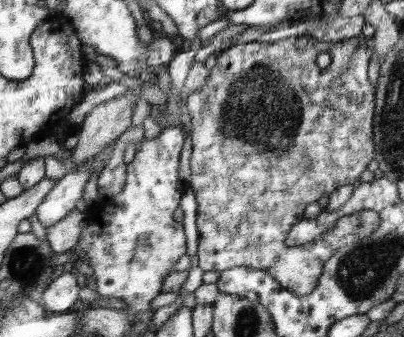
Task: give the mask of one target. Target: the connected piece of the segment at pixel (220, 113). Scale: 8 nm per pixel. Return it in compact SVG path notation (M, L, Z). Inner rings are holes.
M358 34L356 37L344 39L342 41L318 41L304 35L290 36L289 38L277 40L273 43L256 42L242 39L242 42L222 49L216 53L216 66L210 70L208 82L196 91L188 91L187 108L190 114L192 125L191 137L192 154L190 159L191 175L188 187L195 193L198 203L198 217L196 219L199 233L198 242L198 267L205 271L218 270L220 272L236 267L251 267L252 269L264 269L275 278L284 290L291 290L292 293L304 297L310 295L317 287L319 277L323 273L324 262L341 247L347 244L358 243L360 239L366 240L369 235L378 229L381 224L381 217L372 217L372 229L370 233L354 233L354 239L350 241L324 241L324 247L320 245L322 241L314 245L291 245L288 242L288 235L295 224L298 224L304 217L306 205L318 201L322 193L331 195L335 189L350 185L358 181L360 173L368 169L368 163L374 159L374 141L372 141L372 119L374 119L374 87L368 79L368 61L372 57L372 49L375 49L373 39L366 39ZM321 51L330 51L332 63L326 69L319 69L316 64L317 56Z

